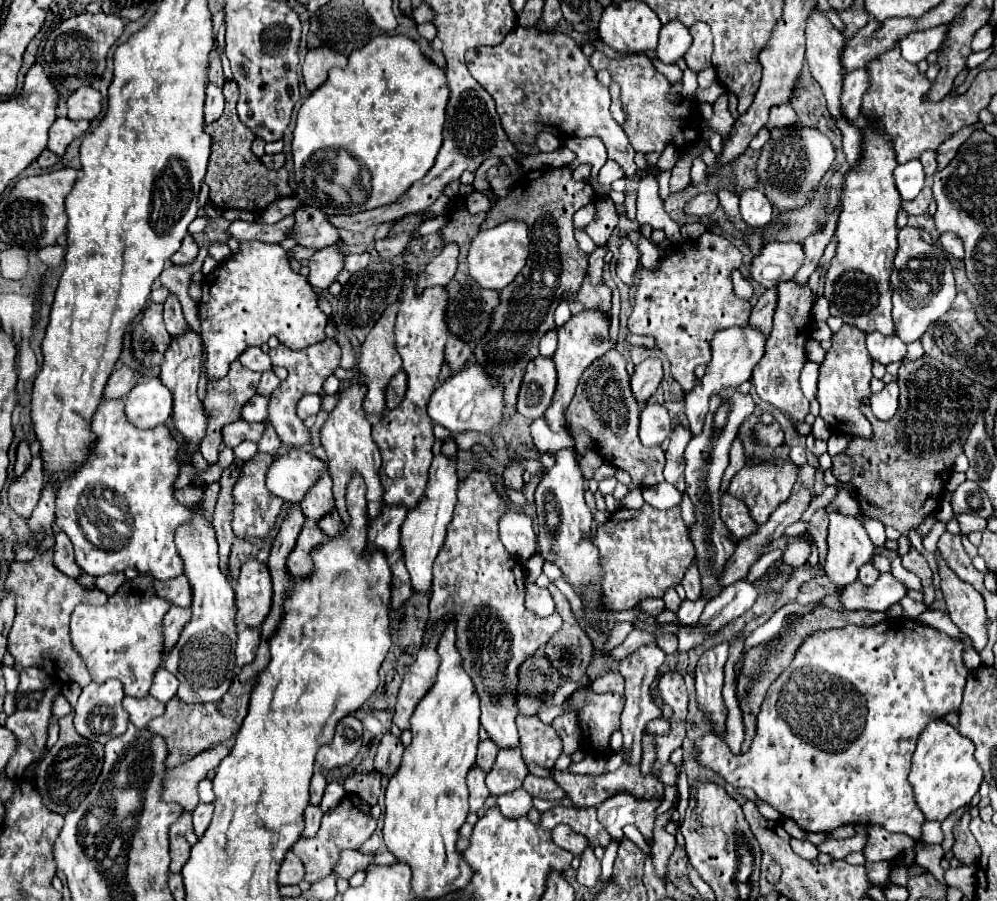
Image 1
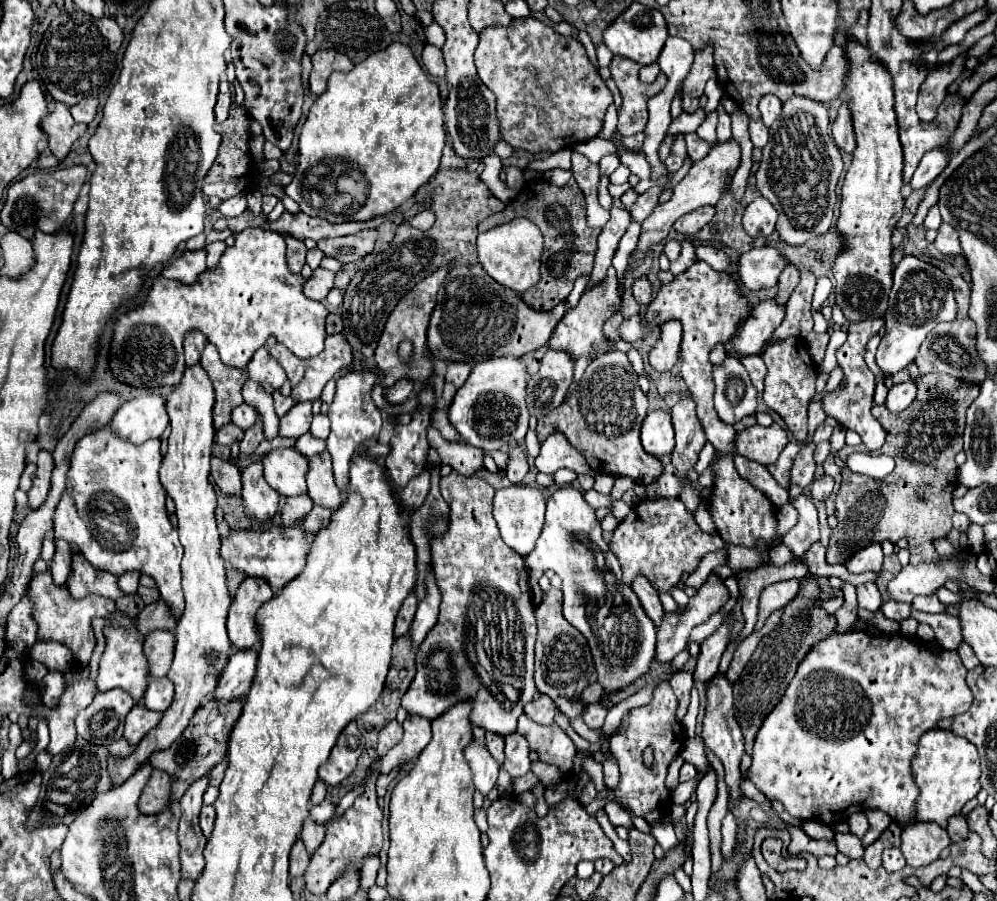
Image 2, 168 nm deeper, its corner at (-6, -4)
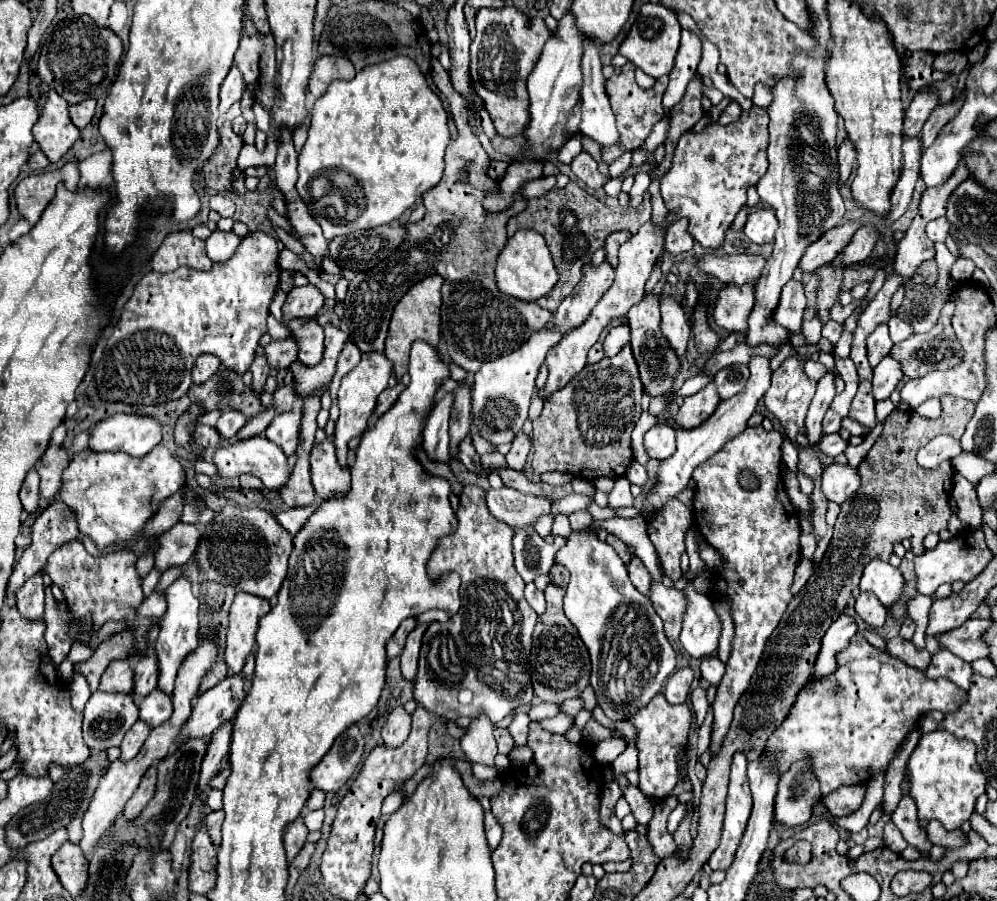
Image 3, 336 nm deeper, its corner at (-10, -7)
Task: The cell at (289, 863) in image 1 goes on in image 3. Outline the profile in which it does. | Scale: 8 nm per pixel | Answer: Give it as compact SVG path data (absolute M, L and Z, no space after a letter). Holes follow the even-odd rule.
M299 816L299 820L295 820L293 824L289 824L289 828L285 832L285 850L287 850L289 862L299 854L299 850L307 842L307 834L309 834L309 830L303 824L303 816Z

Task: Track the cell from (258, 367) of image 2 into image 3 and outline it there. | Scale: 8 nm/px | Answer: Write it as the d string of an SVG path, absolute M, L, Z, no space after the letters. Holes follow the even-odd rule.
M293 338L285 340L285 342L271 342L271 344L265 346L261 352L263 352L263 356L267 358L271 370L289 368L289 364L291 364L293 360L297 360L297 348L295 348Z

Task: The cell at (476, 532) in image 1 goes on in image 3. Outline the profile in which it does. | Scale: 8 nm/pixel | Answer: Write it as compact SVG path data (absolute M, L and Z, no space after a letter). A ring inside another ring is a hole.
M473 484L463 486L459 494L459 508L455 514L459 526L455 532L439 540L439 548L433 550L427 562L427 572L433 580L449 572L459 574L461 608L447 622L433 622L427 628L423 636L413 698L429 712L445 720L455 720L459 716L477 718L485 714L493 724L497 724L499 720L511 716L519 706L531 704L533 700L529 656L533 648L533 628L537 624L537 614L525 600L525 582L513 564L513 532L511 528L507 528L507 524L491 516L485 504L485 490Z

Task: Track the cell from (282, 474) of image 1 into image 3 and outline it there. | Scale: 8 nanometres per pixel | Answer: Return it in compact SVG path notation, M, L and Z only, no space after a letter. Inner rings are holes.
M253 436L249 440L237 440L237 442L229 444L229 446L223 446L223 448L219 448L215 452L213 462L219 468L219 476L235 478L235 476L241 476L241 474L253 474L253 476L261 478L261 482L269 490L283 488L287 484L291 472L293 472L293 468L287 462L285 452L279 446L275 446L271 440L267 440L265 436Z

